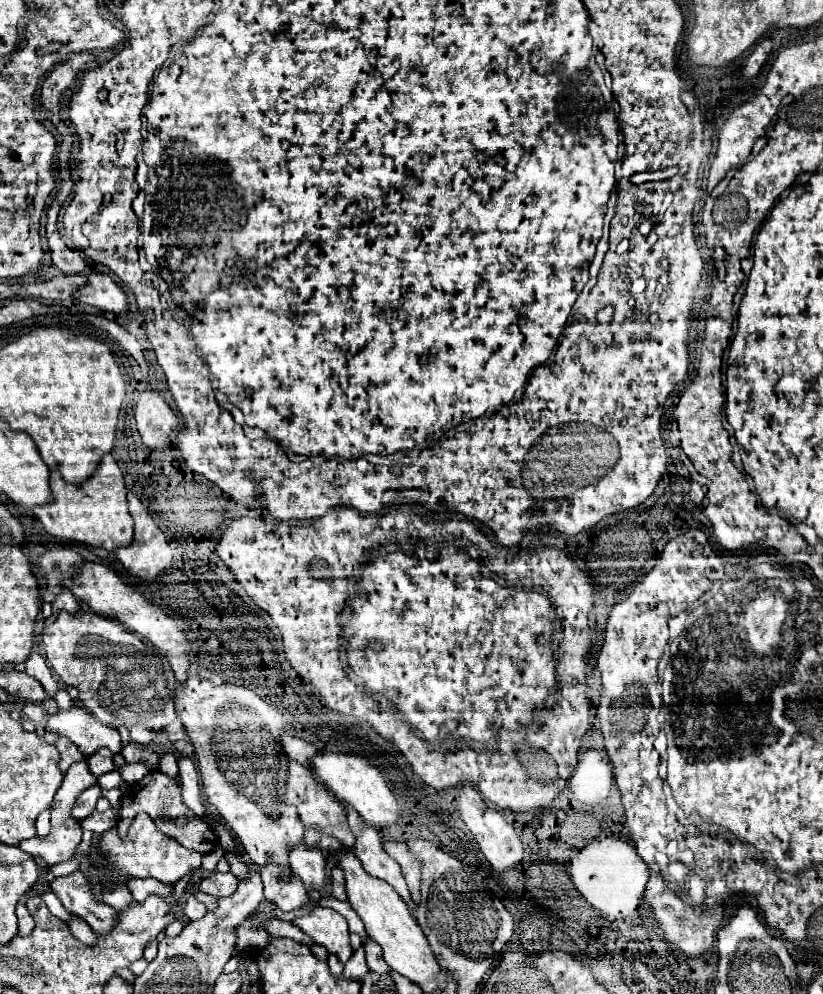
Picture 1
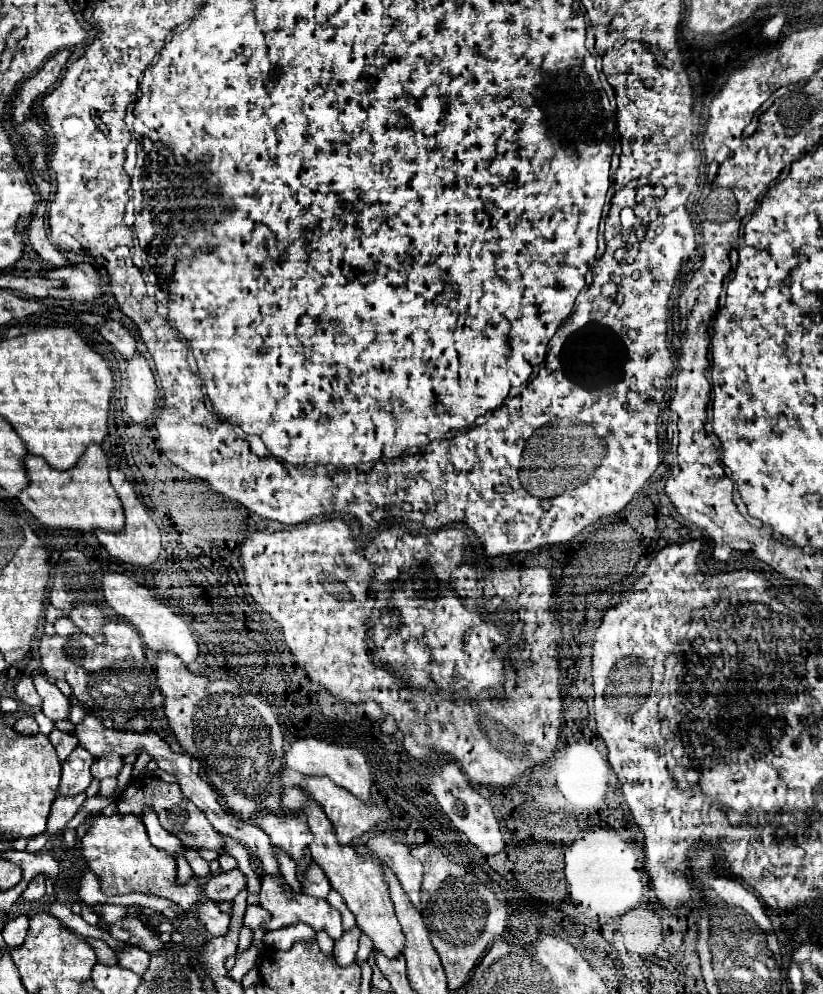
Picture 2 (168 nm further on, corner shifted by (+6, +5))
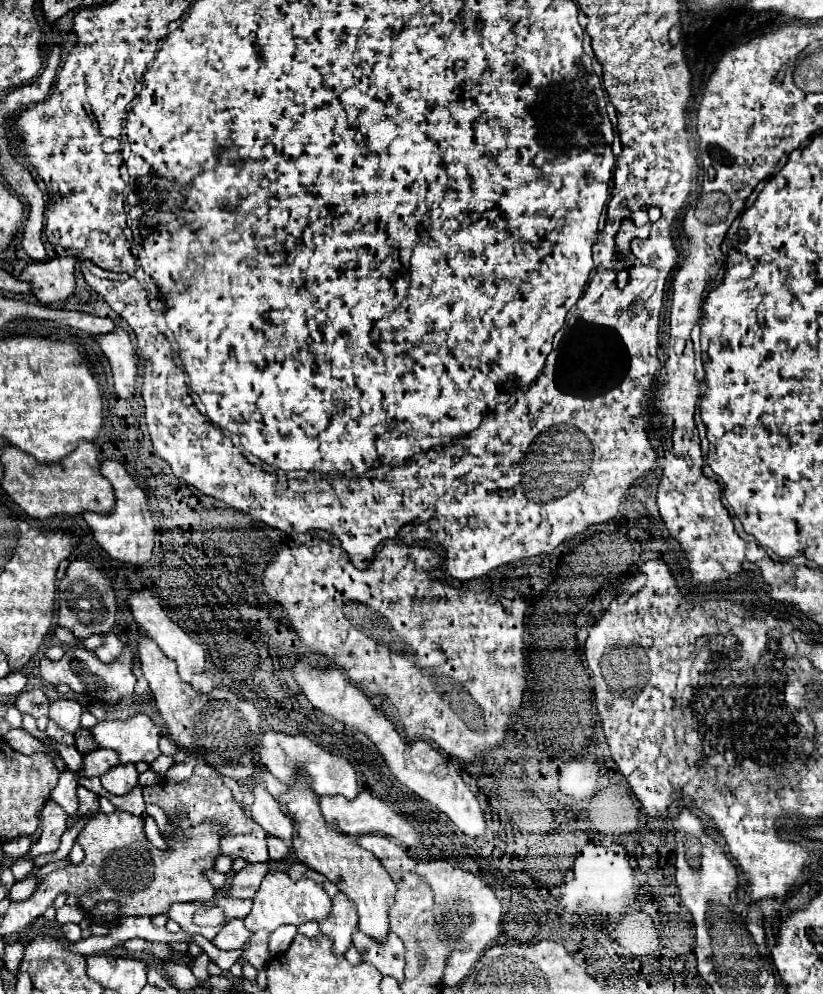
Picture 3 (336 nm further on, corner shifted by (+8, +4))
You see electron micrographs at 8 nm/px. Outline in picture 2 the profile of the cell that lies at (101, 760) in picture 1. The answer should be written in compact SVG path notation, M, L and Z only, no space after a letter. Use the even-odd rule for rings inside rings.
M111 752L109 756L99 758L99 760L91 766L91 774L93 774L93 778L97 778L97 780L111 778L111 776L115 778L115 776L119 776L121 768L123 768L123 758L121 758L119 754Z

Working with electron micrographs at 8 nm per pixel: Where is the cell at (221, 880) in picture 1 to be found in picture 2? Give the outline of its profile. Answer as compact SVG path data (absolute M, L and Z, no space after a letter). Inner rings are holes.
M235 868L231 872L221 872L217 876L211 876L203 892L209 900L215 900L215 902L233 900L245 888L245 884L247 884L245 874L239 868Z

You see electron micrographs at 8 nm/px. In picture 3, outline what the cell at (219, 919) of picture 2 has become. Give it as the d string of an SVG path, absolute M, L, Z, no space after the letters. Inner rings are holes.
M229 919L221 931L215 935L213 945L217 949L229 951L229 949L241 949L245 945L245 941L251 937L251 931L245 929L243 919Z

